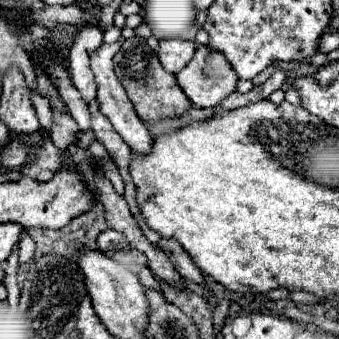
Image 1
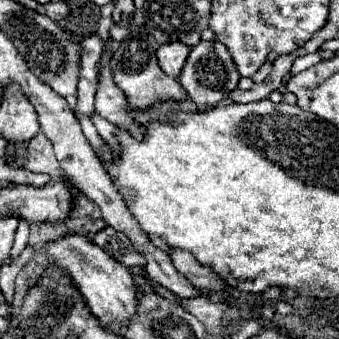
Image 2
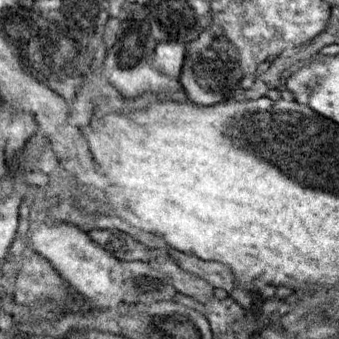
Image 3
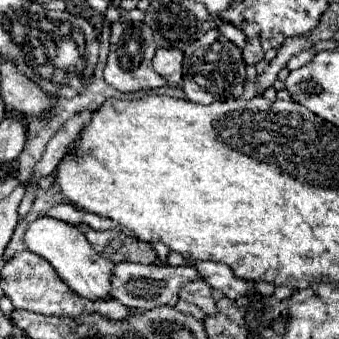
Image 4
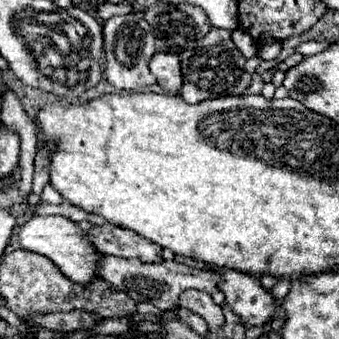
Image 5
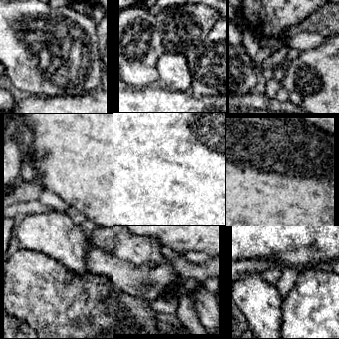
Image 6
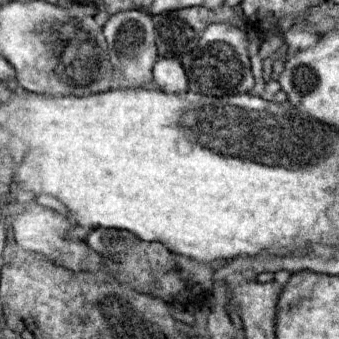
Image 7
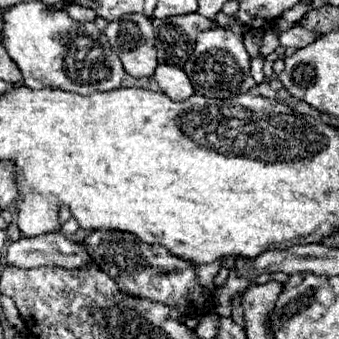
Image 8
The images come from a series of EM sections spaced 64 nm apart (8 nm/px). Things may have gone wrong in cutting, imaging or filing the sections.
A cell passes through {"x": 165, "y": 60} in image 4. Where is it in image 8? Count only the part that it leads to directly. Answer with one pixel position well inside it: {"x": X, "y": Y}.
{"x": 173, "y": 80}

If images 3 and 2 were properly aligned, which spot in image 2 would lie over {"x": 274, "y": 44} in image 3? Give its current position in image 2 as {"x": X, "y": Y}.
{"x": 273, "y": 41}

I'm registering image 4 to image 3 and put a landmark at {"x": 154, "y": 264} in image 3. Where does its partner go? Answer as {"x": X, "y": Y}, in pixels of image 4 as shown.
{"x": 153, "y": 266}

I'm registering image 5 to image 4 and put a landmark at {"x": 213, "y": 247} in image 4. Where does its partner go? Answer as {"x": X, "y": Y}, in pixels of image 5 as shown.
{"x": 213, "y": 250}

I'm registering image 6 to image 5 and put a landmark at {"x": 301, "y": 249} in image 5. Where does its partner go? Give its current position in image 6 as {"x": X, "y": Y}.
{"x": 306, "y": 250}

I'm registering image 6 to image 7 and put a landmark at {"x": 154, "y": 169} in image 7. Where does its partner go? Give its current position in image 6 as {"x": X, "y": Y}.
{"x": 153, "y": 167}

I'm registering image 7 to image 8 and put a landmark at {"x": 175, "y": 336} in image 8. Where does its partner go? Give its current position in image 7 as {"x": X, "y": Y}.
{"x": 173, "y": 332}

